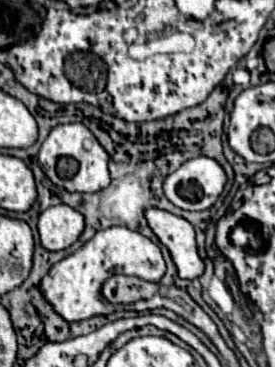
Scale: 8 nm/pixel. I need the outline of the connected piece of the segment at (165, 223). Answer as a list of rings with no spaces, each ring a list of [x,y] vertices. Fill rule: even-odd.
[[[148,208],[146,220],[158,240],[170,250],[170,256],[178,268],[178,276],[194,280],[202,276],[204,262],[196,250],[194,228],[182,216],[170,214],[160,208]]]

